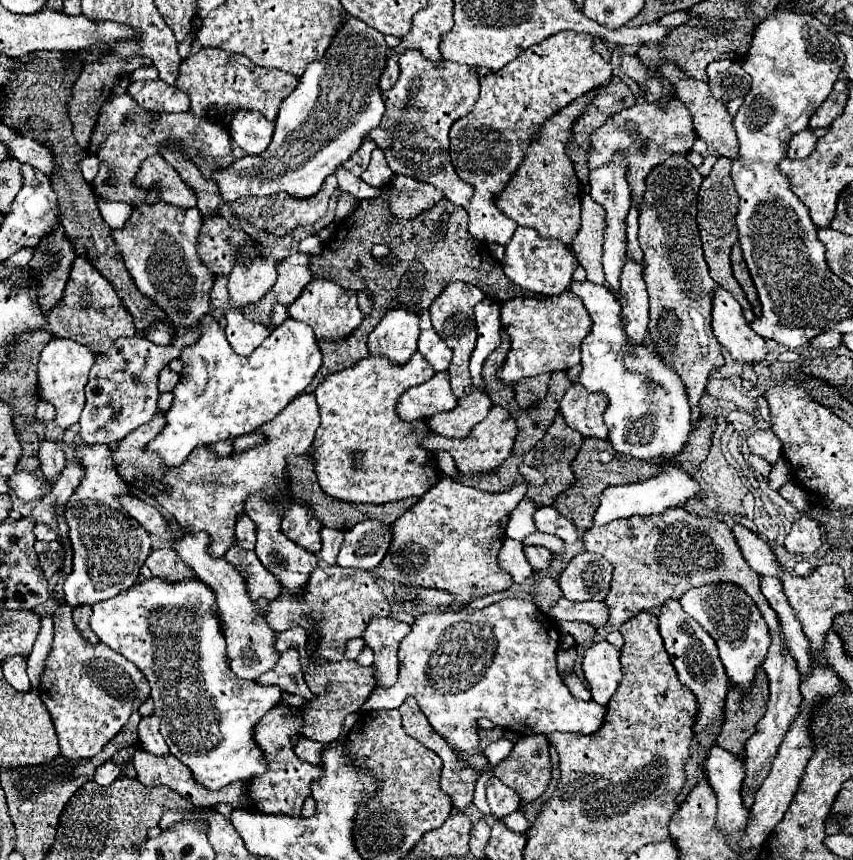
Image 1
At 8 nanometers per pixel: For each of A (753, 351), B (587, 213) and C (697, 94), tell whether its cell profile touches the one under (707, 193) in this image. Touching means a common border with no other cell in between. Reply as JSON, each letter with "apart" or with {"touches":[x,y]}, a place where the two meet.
{"A":{"touches":[735,299]},"B":"apart","C":{"touches":[726,157]}}

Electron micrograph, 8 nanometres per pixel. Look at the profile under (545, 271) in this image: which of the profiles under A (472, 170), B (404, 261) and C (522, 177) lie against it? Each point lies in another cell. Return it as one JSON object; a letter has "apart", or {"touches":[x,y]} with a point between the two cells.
{"A":{"touches":[512,236]},"B":{"touches":[513,281]},"C":{"touches":[548,238]}}

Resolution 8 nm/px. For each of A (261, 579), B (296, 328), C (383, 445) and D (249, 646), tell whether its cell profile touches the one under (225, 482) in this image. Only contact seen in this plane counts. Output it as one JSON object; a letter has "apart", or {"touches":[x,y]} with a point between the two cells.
{"A":{"touches":[229,546]},"B":{"touches":[160,458]},"C":{"touches":[318,415]},"D":{"touches":[200,531]}}

